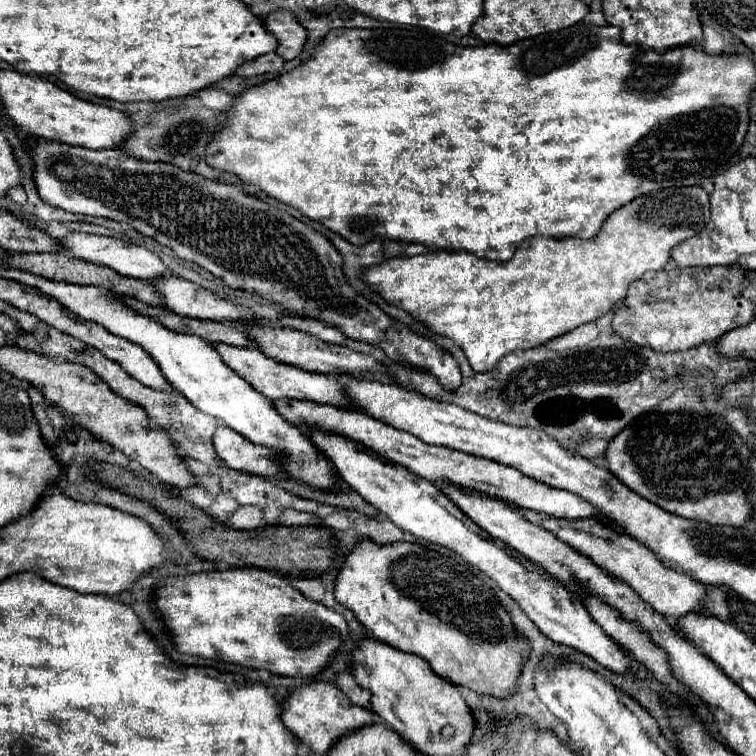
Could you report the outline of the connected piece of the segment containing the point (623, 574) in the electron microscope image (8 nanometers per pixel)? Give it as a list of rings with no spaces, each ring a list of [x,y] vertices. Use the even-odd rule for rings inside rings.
[[[517,509],[517,511],[521,511],[523,517],[529,517],[529,521],[533,521],[535,525],[543,525],[543,529],[551,531],[555,537],[571,545],[575,551],[593,559],[609,575],[615,575],[621,581],[625,581],[631,589],[637,589],[637,595],[653,609],[657,609],[657,613],[665,615],[669,621],[677,621],[687,613],[705,613],[703,601],[705,601],[707,587],[691,579],[689,575],[677,573],[661,565],[661,561],[657,561],[657,557],[645,545],[637,543],[633,537],[627,537],[625,533],[609,533],[609,529],[601,529],[597,521],[569,521],[569,519],[557,519],[545,513],[539,515],[539,513],[525,513],[523,509]]]

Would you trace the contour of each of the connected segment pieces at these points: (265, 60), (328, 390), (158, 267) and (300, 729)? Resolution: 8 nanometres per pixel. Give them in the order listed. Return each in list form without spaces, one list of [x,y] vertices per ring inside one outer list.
[[[269,53],[269,55],[261,55],[245,65],[241,65],[241,69],[235,71],[235,75],[241,77],[253,77],[253,75],[261,75],[261,73],[273,73],[273,71],[281,71],[285,67],[285,61],[281,55],[277,53]]]
[[[217,345],[217,351],[221,353],[221,359],[233,371],[237,371],[237,375],[241,375],[251,387],[255,387],[259,393],[263,393],[271,401],[299,399],[299,401],[313,401],[319,405],[335,405],[339,409],[355,409],[351,399],[347,397],[345,387],[335,377],[327,377],[321,373],[309,373],[299,367],[275,361],[275,359],[267,357],[265,353],[261,353],[259,349],[237,349],[237,347],[229,347],[229,345]]]
[[[69,233],[67,237],[61,239],[63,247],[67,251],[73,253],[73,257],[97,263],[97,265],[105,265],[109,269],[115,269],[117,273],[125,275],[125,277],[135,277],[135,279],[145,279],[145,281],[153,281],[153,279],[161,279],[169,273],[169,267],[149,249],[135,245],[135,243],[127,243],[123,239],[117,237],[97,237],[97,235],[89,235],[89,233]]]
[[[313,681],[309,685],[293,689],[293,695],[283,703],[283,723],[299,737],[303,745],[319,755],[327,755],[341,737],[377,721],[379,717],[371,709],[353,705],[337,685],[325,681]]]

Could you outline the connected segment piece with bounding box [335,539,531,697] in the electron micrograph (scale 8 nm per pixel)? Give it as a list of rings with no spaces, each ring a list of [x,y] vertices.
[[[365,539],[365,541],[361,541],[361,543],[357,545],[357,549],[353,549],[353,551],[347,555],[347,559],[345,559],[345,563],[343,563],[341,571],[339,571],[337,583],[335,583],[335,599],[337,599],[339,603],[343,603],[345,607],[349,607],[349,609],[355,613],[355,617],[373,633],[373,637],[375,637],[377,641],[387,643],[389,647],[395,647],[395,649],[399,649],[399,651],[405,651],[405,653],[413,653],[413,655],[423,657],[439,677],[451,681],[453,685],[463,685],[463,687],[467,687],[467,689],[471,689],[471,691],[477,691],[477,693],[481,693],[481,695],[493,695],[493,697],[511,697],[511,695],[517,691],[517,679],[519,679],[519,673],[521,673],[521,669],[523,669],[523,661],[529,657],[529,651],[531,651],[529,647],[531,647],[531,645],[529,645],[529,641],[527,641],[525,637],[521,637],[521,635],[517,633],[517,629],[513,629],[515,625],[513,625],[513,621],[511,621],[507,609],[501,605],[499,597],[497,597],[495,591],[487,585],[487,581],[479,579],[465,563],[461,563],[461,561],[457,561],[457,559],[453,559],[453,557],[445,557],[445,555],[441,555],[441,553],[437,553],[437,551],[425,547],[425,545],[419,545],[419,543],[377,545],[377,543],[369,541],[369,539]]]

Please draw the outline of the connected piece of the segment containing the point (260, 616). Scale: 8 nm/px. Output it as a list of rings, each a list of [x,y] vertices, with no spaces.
[[[255,567],[197,573],[185,579],[163,579],[163,585],[155,591],[153,603],[159,615],[165,619],[165,625],[169,627],[179,653],[201,655],[205,659],[217,657],[225,663],[267,669],[275,675],[315,677],[331,663],[331,657],[349,637],[349,625],[341,613],[325,607],[323,603],[307,599],[289,583],[287,577]]]

